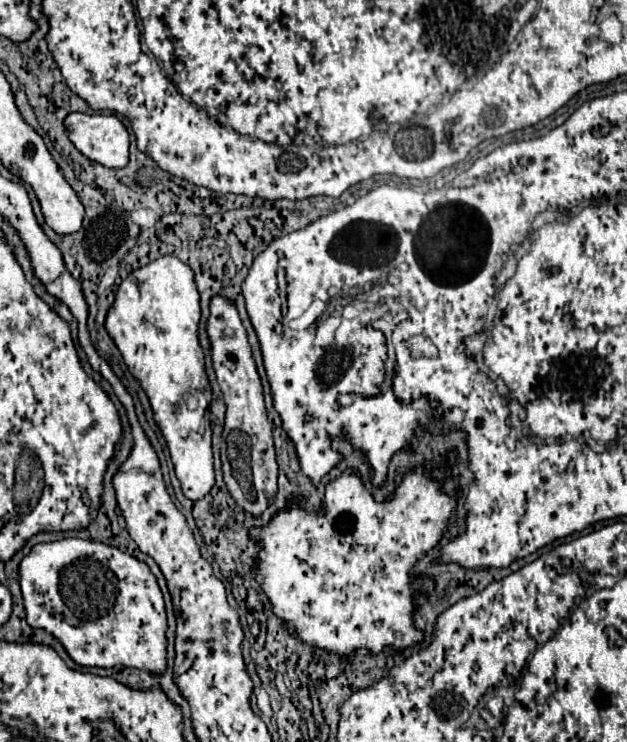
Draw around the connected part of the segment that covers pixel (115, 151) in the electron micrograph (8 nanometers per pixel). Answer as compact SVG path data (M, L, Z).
M69 113L65 117L65 133L71 143L91 161L105 167L125 167L129 163L129 133L115 115Z

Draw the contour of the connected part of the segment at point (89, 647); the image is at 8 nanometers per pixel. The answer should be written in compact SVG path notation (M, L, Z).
M67 537L67 539L59 539L59 541L51 541L51 543L37 543L19 563L19 585L21 585L21 593L23 593L23 603L25 603L25 611L27 611L27 623L31 627L43 627L45 631L53 633L67 649L67 653L71 655L71 659L79 665L87 665L87 667L137 667L143 671L153 669L153 673L162 674L167 667L167 613L165 613L165 601L163 601L163 593L157 585L155 575L151 573L151 569L135 559L133 555L105 545L101 541L93 541L93 539L81 539L81 537Z

